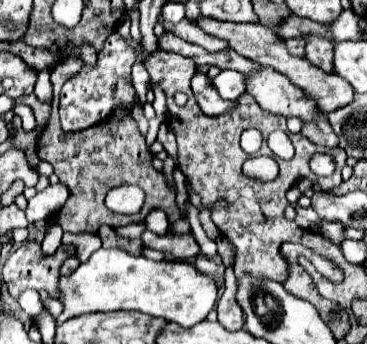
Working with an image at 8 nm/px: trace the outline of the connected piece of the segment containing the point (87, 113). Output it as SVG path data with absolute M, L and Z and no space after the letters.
M115 31L107 39L105 49L99 53L97 67L85 65L83 71L79 71L79 75L75 75L63 85L61 105L59 105L63 131L79 131L101 123L111 115L115 103L123 103L131 111L131 103L135 97L135 89L131 85L131 67L135 63L135 57L137 51Z

